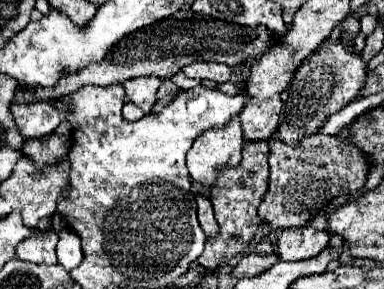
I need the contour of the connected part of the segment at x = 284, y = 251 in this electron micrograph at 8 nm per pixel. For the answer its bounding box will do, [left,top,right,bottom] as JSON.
[277,228,329,260]

